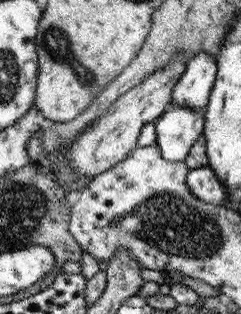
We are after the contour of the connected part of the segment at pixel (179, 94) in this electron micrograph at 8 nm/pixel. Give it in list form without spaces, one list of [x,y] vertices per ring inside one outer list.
[[[198,52],[188,59],[186,71],[180,77],[172,93],[171,107],[203,109],[214,86],[217,65],[214,54]]]

